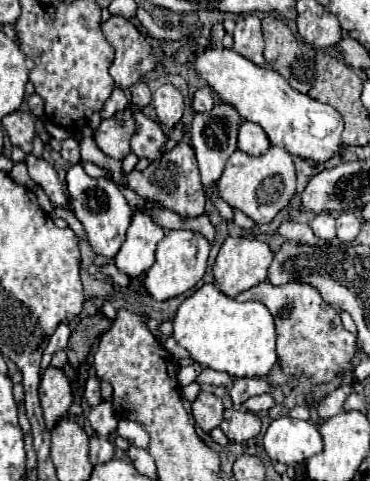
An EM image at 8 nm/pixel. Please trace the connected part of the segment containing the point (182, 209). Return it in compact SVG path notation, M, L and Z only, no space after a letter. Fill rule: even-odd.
M82 138L80 140L80 155L82 160L92 162L92 164L100 166L102 170L110 172L110 176L112 176L112 180L116 184L128 186L130 190L134 190L142 198L152 198L162 208L174 210L174 212L178 212L178 214L182 214L186 218L194 218L194 216L204 214L206 190L204 190L204 186L200 182L200 172L198 172L194 150L186 142L178 142L170 152L162 154L162 158L152 160L146 170L136 170L134 168L132 172L124 172L120 160L114 160L114 158L106 156L102 150L98 150L98 146L94 144L92 138Z

